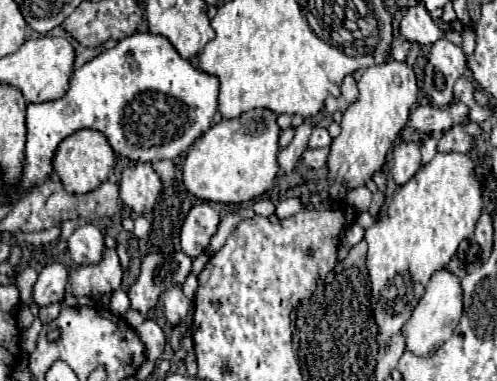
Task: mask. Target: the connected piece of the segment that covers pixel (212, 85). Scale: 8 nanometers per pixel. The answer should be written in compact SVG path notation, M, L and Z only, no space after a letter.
M136 32L120 40L114 48L104 50L82 68L74 70L70 78L68 92L52 102L30 104L26 112L26 160L22 172L22 186L32 188L40 184L52 172L52 156L58 144L82 128L98 130L106 136L112 150L118 156L126 156L132 162L156 162L156 160L174 160L186 152L192 142L202 136L210 126L218 106L218 80L184 60L168 38L154 36L150 32Z

